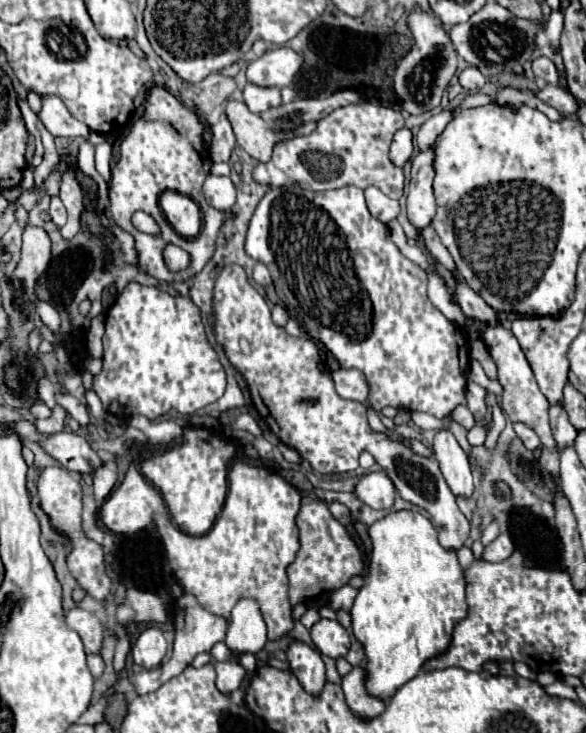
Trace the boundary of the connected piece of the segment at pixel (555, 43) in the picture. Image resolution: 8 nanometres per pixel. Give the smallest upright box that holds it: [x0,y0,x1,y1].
[545,12,563,52]

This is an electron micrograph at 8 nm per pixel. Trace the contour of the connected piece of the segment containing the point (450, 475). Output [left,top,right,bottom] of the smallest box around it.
[433,430,473,496]

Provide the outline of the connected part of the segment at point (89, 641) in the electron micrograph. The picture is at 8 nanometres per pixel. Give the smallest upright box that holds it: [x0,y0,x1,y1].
[65,608,105,654]

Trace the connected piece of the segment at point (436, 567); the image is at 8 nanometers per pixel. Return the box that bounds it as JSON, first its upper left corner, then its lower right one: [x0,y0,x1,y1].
[351,510,467,700]

